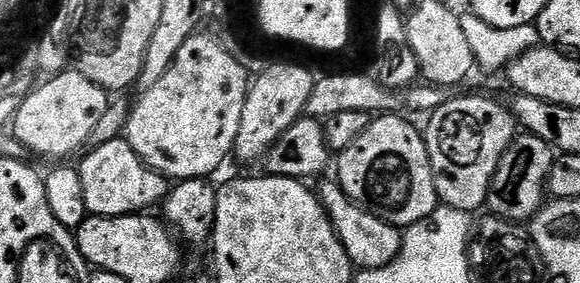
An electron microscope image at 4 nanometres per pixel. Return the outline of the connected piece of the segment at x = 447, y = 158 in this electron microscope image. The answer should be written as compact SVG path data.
M454 98L444 102L441 108L432 110L426 119L428 122L427 130L425 126L425 137L431 161L431 174L435 178L435 190L442 205L474 212L487 201L487 190L497 172L501 156L517 137L517 123L502 101L494 102L491 98Z

